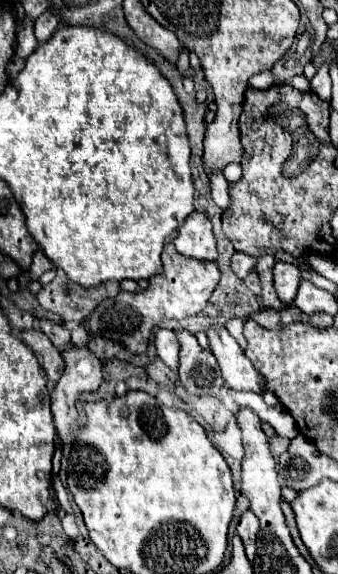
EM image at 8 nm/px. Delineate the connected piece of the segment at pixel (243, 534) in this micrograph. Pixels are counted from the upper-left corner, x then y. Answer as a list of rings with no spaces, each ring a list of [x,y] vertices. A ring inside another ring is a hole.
[[[246,511],[242,517],[240,517],[240,523],[236,527],[244,547],[246,547],[246,553],[252,553],[254,547],[256,547],[256,533],[258,533],[258,517],[254,517],[252,511]]]

